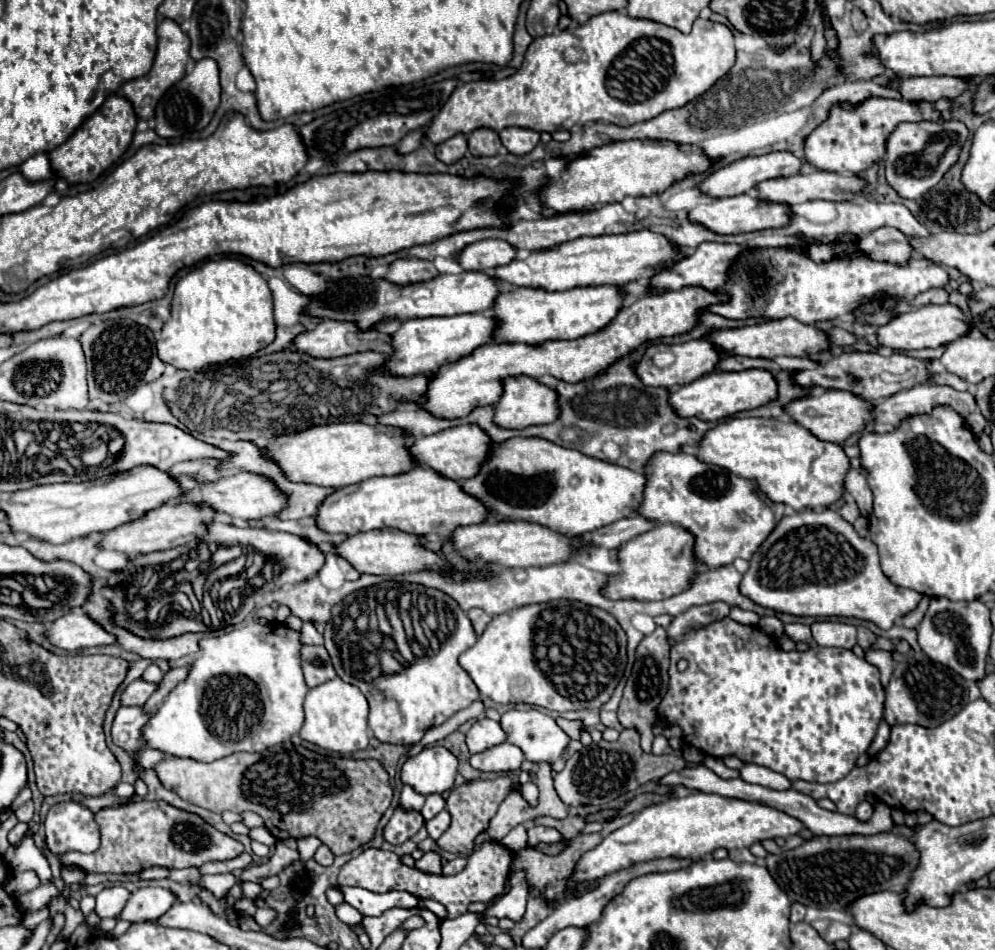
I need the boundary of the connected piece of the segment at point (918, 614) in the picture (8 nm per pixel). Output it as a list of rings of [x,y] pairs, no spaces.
[[[923,597],[921,599],[921,603],[911,611],[911,613],[907,613],[907,615],[903,615],[901,617],[901,623],[905,625],[905,627],[909,627],[909,629],[915,629],[919,623],[921,623],[921,619],[923,619],[923,615],[925,615],[925,611],[927,611],[927,607],[929,607],[929,597]]]

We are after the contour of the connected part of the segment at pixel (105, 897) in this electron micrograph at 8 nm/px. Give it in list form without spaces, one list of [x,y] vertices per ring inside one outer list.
[[[113,885],[113,887],[105,887],[95,899],[97,899],[97,905],[95,905],[95,911],[99,917],[117,917],[127,899],[129,899],[129,891],[121,885]]]

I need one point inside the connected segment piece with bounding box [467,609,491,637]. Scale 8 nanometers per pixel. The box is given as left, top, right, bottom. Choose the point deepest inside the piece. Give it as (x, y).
(479, 618)

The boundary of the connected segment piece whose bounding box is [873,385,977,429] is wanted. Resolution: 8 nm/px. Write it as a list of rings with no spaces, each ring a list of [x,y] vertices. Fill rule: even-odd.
[[[917,385],[909,391],[899,391],[889,399],[873,405],[873,423],[877,429],[891,429],[899,425],[907,415],[929,413],[935,405],[949,405],[961,417],[977,411],[975,397],[969,391],[957,391],[953,387],[941,385]]]

